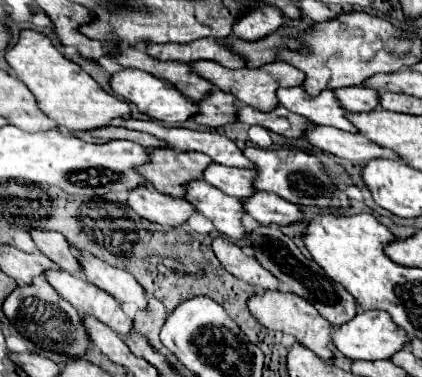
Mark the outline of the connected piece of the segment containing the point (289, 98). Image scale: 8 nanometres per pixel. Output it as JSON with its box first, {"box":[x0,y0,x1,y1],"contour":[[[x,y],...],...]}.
{"box":[276,87,356,133],"contour":[[[280,87],[276,95],[278,95],[278,101],[284,107],[288,107],[292,113],[298,113],[320,125],[332,125],[336,129],[356,133],[356,127],[346,119],[346,111],[340,107],[334,93],[328,89],[312,97],[304,91],[304,87],[292,87],[292,89]]]}

